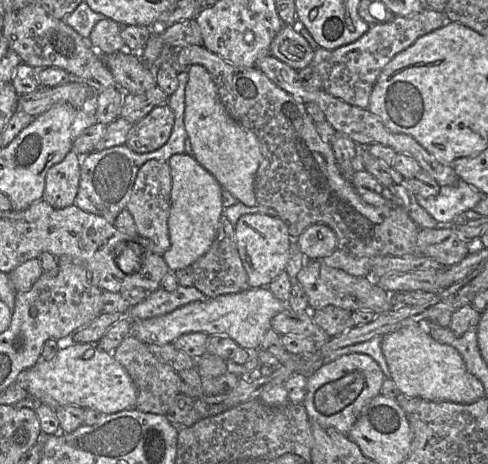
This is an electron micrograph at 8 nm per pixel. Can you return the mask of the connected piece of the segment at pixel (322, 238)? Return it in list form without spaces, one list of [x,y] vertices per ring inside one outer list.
[[[313,224],[301,233],[296,243],[306,260],[320,260],[337,249],[337,236],[328,226]]]

